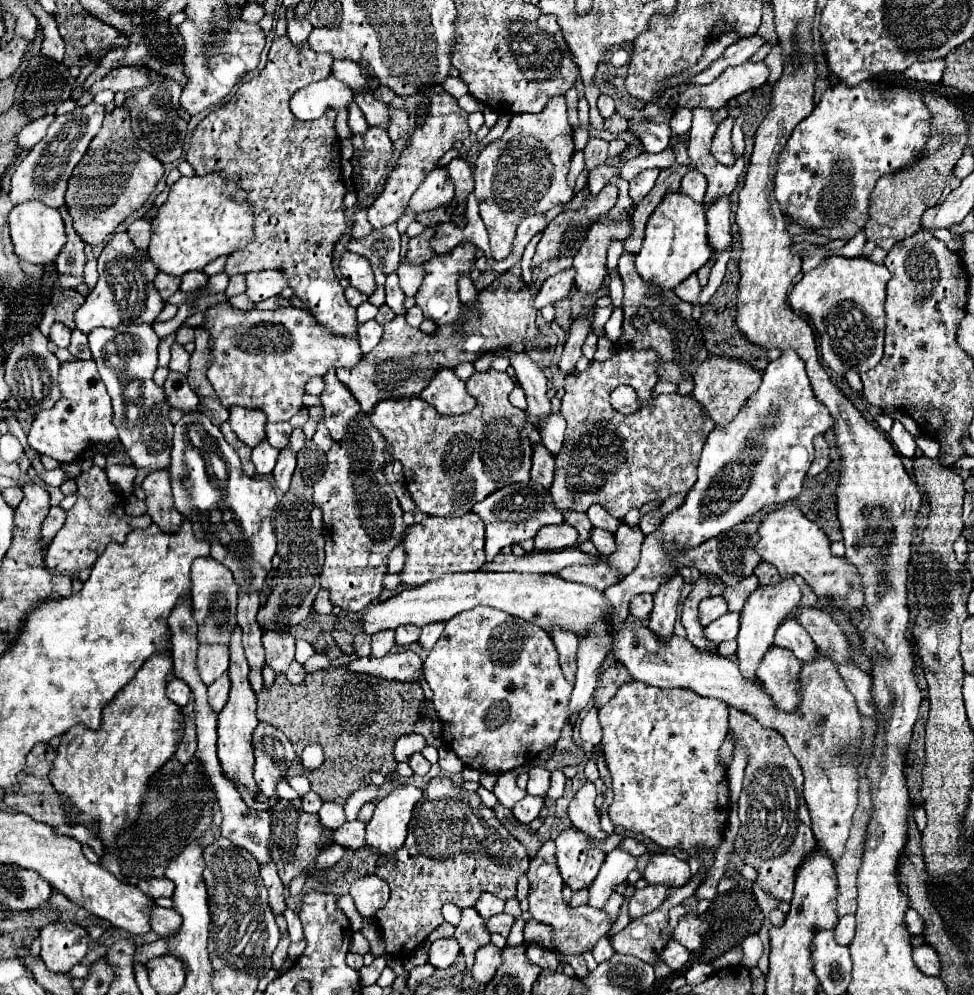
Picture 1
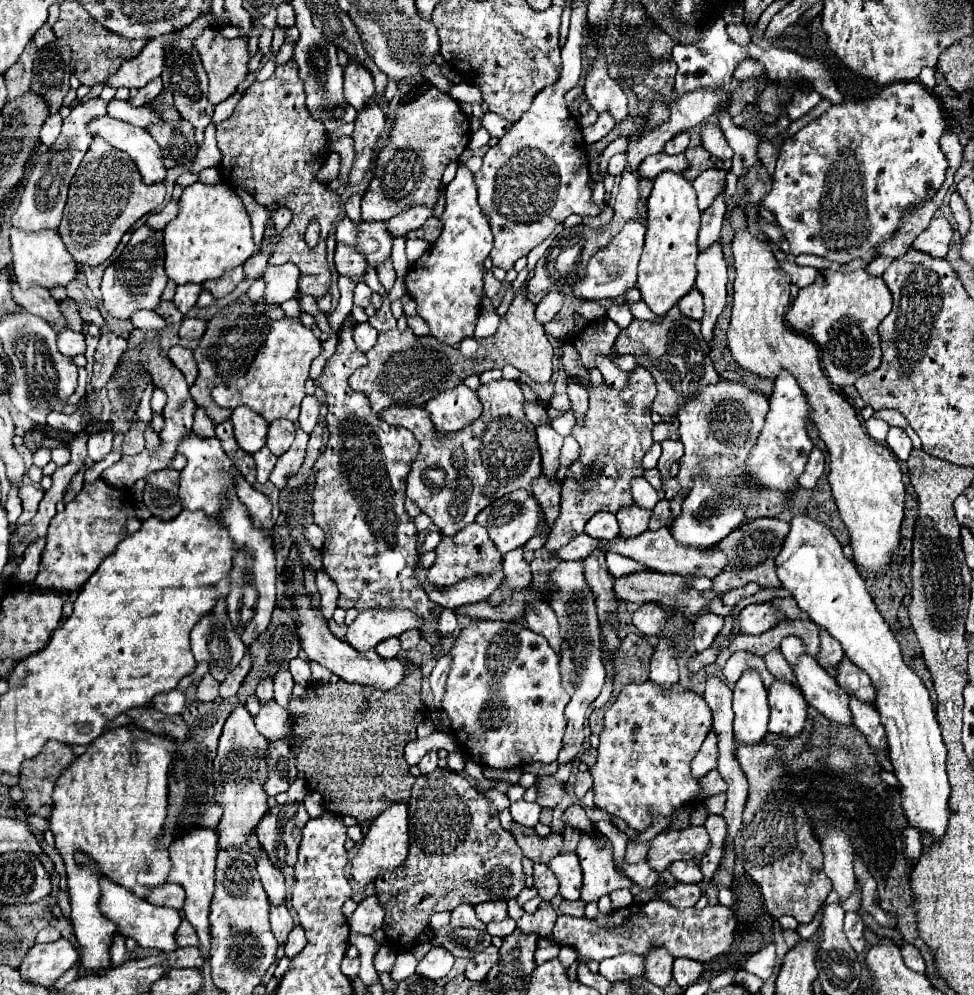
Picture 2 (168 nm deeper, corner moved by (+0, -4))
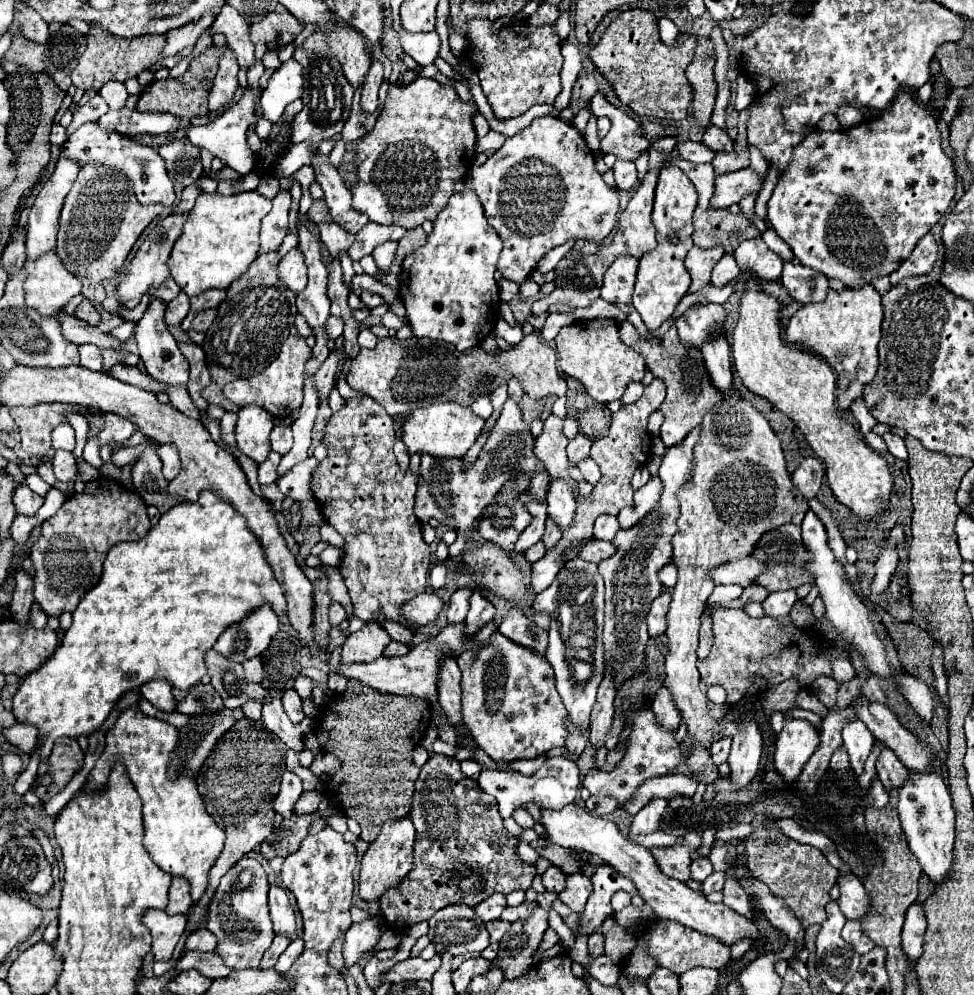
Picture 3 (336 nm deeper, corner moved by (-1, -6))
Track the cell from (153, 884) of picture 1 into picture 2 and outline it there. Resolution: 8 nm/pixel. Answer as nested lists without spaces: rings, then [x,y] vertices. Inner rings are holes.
[[[160,884],[160,886],[154,886],[150,890],[150,894],[146,896],[148,902],[152,902],[154,906],[170,906],[170,908],[176,908],[180,910],[182,904],[184,904],[184,890],[178,886],[178,884]]]

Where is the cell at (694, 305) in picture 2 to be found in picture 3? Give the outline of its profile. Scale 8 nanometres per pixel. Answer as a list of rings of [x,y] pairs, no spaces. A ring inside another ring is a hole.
[[[707,304],[703,308],[691,308],[681,318],[675,320],[679,338],[687,348],[701,350],[705,340],[711,334],[713,324],[723,324],[727,310],[721,304]]]

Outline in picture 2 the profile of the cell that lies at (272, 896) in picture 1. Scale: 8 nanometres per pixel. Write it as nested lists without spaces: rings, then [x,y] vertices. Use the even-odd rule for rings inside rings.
[[[286,902],[278,904],[278,906],[270,906],[270,924],[272,924],[272,932],[276,936],[276,940],[282,944],[286,942],[286,936],[290,932],[290,928],[294,926],[290,912],[286,910]]]

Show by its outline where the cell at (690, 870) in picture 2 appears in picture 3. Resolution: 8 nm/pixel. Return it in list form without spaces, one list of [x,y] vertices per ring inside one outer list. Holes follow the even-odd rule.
[[[697,858],[691,862],[691,878],[697,882],[703,882],[713,872],[713,866],[709,858]]]

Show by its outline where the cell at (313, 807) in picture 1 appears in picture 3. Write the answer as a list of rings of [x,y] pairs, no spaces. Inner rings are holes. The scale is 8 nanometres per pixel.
[[[317,790],[305,792],[305,794],[299,798],[297,806],[295,806],[295,814],[313,814],[313,812],[317,810],[317,806],[319,806],[321,800],[323,800],[323,794],[319,794]]]

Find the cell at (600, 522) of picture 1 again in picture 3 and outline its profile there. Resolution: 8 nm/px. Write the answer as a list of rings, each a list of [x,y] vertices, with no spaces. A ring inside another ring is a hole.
[[[599,516],[595,520],[595,532],[593,532],[593,536],[599,538],[599,540],[613,540],[619,528],[621,526],[619,526],[619,522],[617,522],[615,516]]]

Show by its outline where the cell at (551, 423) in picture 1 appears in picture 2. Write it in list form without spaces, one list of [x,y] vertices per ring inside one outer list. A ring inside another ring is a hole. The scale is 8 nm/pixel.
[[[566,436],[566,438],[564,438],[562,452],[560,452],[560,464],[562,464],[562,466],[568,466],[568,464],[572,464],[572,460],[576,460],[576,456],[580,456],[580,446],[576,444],[574,438]]]

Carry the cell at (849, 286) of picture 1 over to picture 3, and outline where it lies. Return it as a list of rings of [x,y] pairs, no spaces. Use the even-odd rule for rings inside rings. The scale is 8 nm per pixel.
[[[869,284],[861,290],[845,290],[837,294],[829,290],[827,300],[801,306],[785,328],[785,338],[791,344],[805,346],[821,356],[837,374],[837,408],[847,412],[851,404],[863,396],[863,388],[875,378],[879,358],[877,344],[881,338],[883,306],[879,292]]]

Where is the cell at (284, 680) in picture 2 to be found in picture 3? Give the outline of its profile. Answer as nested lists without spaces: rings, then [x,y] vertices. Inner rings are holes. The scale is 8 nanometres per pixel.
[[[285,690],[283,706],[285,706],[285,712],[287,712],[287,716],[289,716],[289,720],[293,724],[299,724],[305,718],[303,702],[301,702],[301,698],[299,698],[299,694],[295,690]]]

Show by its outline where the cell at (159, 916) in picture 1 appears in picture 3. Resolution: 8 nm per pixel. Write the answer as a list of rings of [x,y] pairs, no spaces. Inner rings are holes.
[[[199,928],[199,930],[191,932],[187,936],[187,942],[185,942],[187,950],[203,950],[203,952],[207,952],[207,950],[215,950],[215,946],[217,946],[217,938],[207,928]]]

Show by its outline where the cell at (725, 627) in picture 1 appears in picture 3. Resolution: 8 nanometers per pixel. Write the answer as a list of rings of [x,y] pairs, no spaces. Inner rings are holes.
[[[785,590],[785,592],[771,592],[769,598],[763,602],[765,614],[771,618],[787,616],[797,602],[797,592],[795,590]]]

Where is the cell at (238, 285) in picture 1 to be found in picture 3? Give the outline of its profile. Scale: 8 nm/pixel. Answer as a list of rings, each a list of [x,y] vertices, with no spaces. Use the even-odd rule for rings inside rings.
[[[279,190],[279,194],[273,198],[271,212],[263,218],[261,224],[261,250],[259,254],[265,254],[269,250],[277,250],[285,238],[287,228],[287,216],[291,206],[291,194],[289,190]]]

